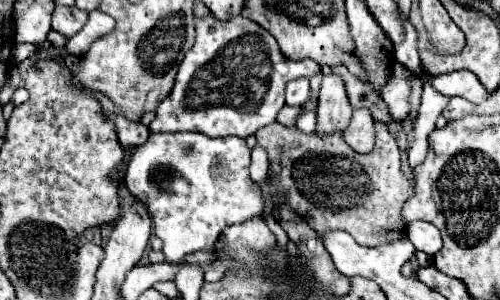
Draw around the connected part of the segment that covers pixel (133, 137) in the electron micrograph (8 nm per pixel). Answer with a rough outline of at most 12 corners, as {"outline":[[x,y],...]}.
{"outline":[[114,115],[118,143],[138,147],[148,139],[148,127]]}

